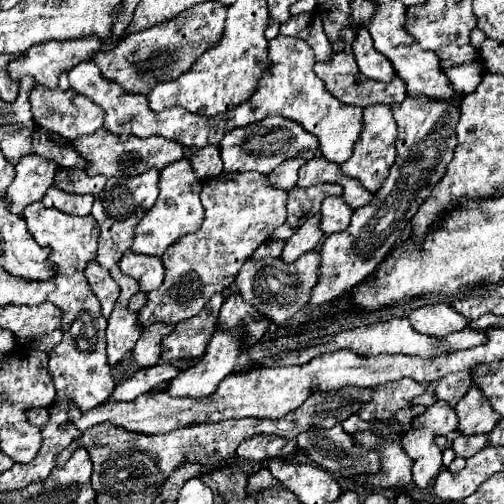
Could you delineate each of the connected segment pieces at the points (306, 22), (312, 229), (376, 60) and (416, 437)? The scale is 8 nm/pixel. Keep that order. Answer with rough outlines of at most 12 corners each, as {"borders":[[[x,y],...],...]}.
{"borders":[[[318,11],[300,13],[280,25],[280,35],[304,39],[316,61],[332,55]],[[314,215],[286,241],[282,261],[314,251],[324,233]],[[366,27],[356,29],[352,53],[362,75],[390,81],[392,63],[374,49]],[[436,401],[402,435],[412,479],[426,489],[442,469],[434,439],[458,425],[456,409]]]}

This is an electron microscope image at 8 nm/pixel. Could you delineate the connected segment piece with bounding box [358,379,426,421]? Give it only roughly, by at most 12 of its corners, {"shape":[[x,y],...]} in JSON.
{"shape":[[412,379],[378,385],[360,419],[384,421],[410,407],[426,385]]}

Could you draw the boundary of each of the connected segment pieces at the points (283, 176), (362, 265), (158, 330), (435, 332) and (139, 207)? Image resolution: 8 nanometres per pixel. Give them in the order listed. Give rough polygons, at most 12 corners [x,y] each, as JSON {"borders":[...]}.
{"borders":[[[302,151],[282,161],[270,181],[282,189],[296,187],[298,169],[320,151]],[[392,105],[398,157],[326,237],[308,307],[334,301],[398,243],[456,149],[460,105]],[[166,323],[148,325],[126,369],[156,365],[162,339],[174,331]],[[446,303],[408,315],[418,333],[446,337],[468,319]],[[158,173],[106,181],[94,201],[98,265],[130,249],[158,197]]]}

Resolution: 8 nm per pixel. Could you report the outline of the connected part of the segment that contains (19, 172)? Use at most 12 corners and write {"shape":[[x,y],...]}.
{"shape":[[26,155],[6,197],[12,213],[42,201],[58,163]]}

